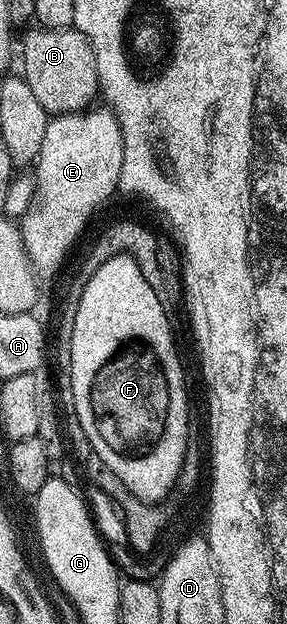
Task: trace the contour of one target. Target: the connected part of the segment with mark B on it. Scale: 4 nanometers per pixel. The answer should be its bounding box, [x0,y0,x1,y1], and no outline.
[20,25,99,116]

